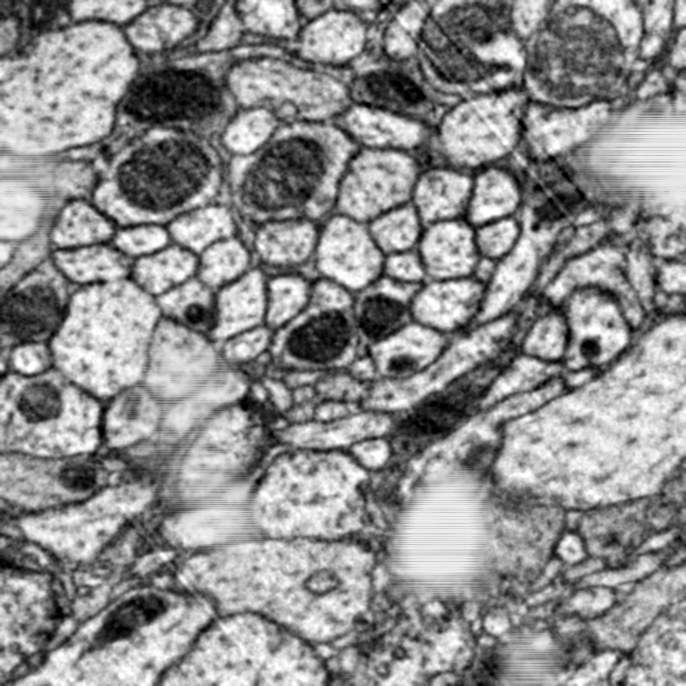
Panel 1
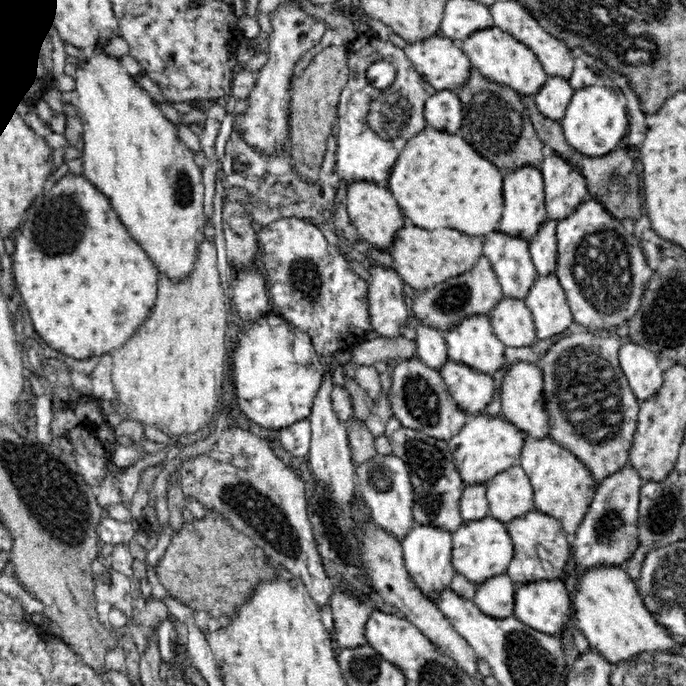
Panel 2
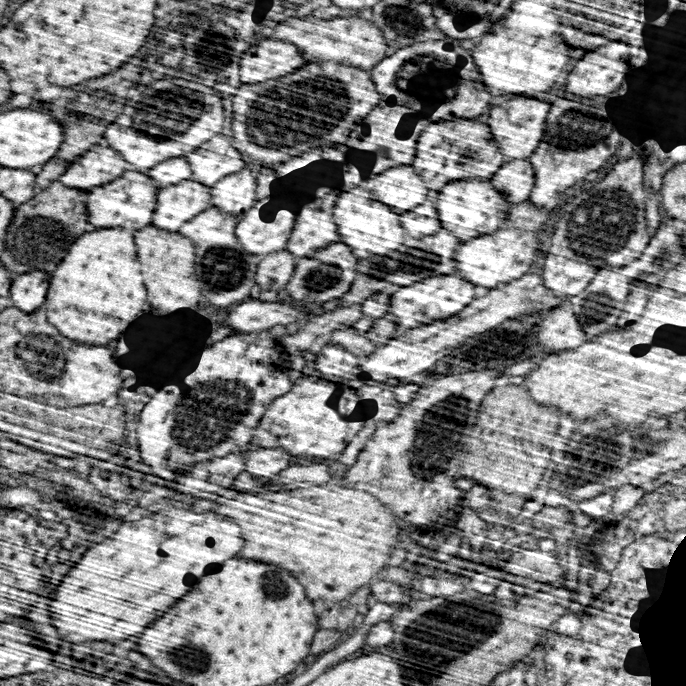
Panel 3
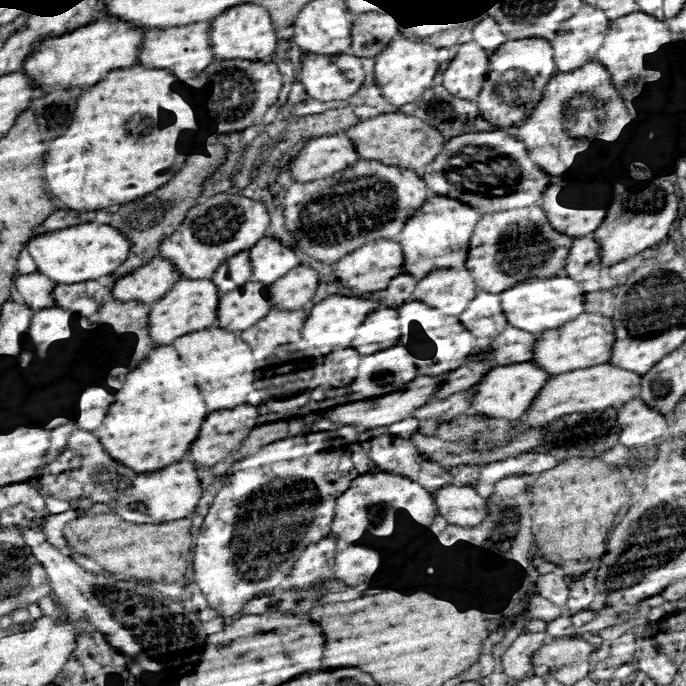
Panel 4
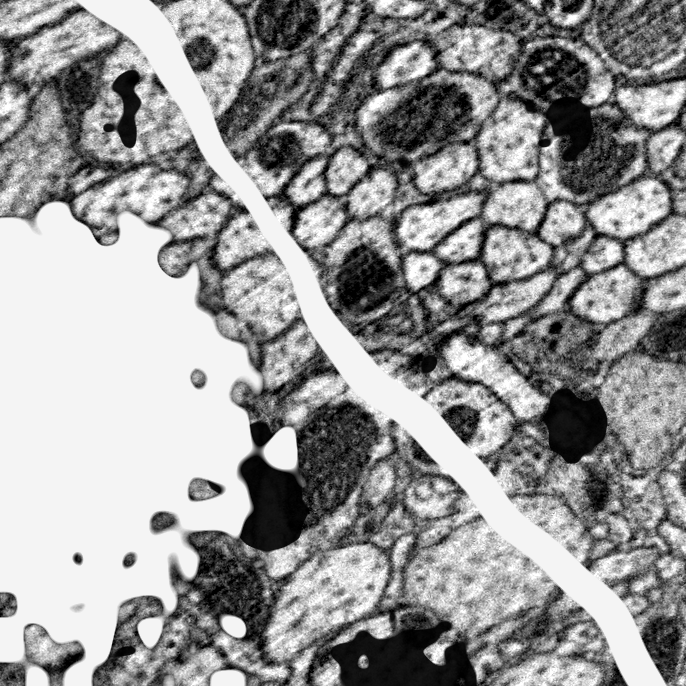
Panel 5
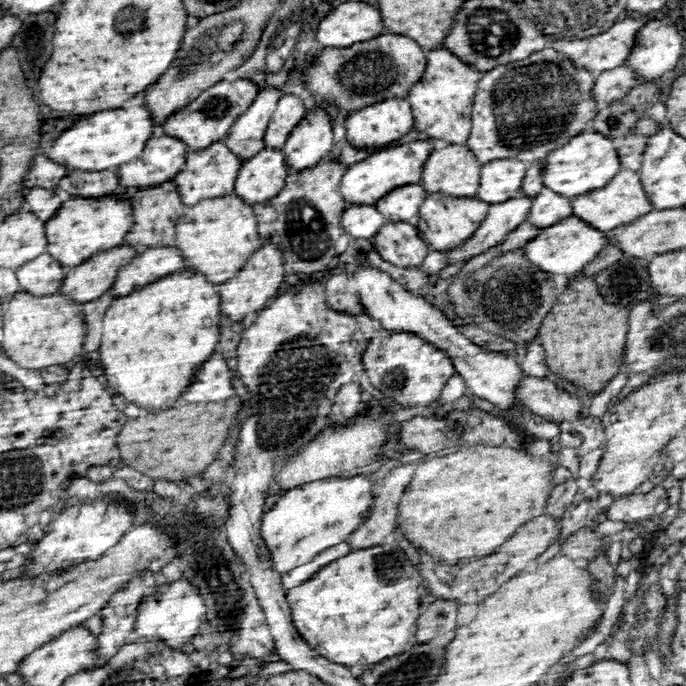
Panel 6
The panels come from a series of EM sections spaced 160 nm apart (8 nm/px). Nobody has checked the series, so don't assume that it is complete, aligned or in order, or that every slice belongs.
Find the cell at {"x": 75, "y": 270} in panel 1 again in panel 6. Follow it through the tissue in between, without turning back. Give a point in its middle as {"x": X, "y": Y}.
{"x": 212, "y": 172}

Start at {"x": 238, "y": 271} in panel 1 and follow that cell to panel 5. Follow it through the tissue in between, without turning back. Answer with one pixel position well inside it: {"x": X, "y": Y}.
{"x": 372, "y": 197}

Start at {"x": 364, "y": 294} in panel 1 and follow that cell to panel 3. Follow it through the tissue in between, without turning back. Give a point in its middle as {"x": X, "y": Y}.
{"x": 420, "y": 258}

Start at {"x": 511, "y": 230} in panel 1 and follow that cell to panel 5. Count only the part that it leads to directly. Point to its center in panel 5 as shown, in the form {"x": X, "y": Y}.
{"x": 666, "y": 145}

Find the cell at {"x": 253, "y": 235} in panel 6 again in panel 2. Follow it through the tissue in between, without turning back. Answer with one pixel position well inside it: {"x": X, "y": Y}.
{"x": 422, "y": 258}

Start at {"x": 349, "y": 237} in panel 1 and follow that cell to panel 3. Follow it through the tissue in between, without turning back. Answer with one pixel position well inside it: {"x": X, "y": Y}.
{"x": 372, "y": 230}

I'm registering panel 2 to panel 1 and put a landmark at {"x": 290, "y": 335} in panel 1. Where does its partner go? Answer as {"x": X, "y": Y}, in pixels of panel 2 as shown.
{"x": 423, "y": 364}

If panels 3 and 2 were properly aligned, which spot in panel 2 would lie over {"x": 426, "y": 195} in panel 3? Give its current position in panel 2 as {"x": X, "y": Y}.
{"x": 496, "y": 526}

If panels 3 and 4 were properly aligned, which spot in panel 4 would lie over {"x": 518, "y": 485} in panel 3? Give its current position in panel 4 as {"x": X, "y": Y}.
{"x": 581, "y": 575}

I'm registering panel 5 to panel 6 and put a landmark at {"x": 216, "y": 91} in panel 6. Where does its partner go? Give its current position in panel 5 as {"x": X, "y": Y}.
{"x": 288, "y": 128}

